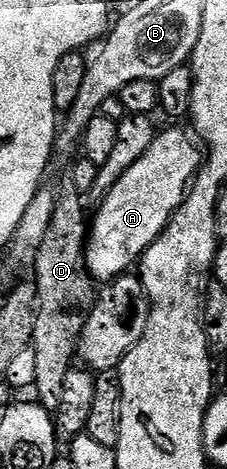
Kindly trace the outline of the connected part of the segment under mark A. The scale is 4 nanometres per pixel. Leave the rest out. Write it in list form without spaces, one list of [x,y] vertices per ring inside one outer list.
[[[170,126],[167,132],[159,131],[154,137],[152,146],[144,150],[144,158],[134,163],[120,182],[112,186],[112,190],[97,205],[98,213],[93,213],[92,223],[88,228],[88,243],[86,246],[86,266],[95,281],[109,282],[117,276],[125,276],[130,268],[141,261],[142,256],[158,240],[158,235],[170,224],[178,207],[186,198],[187,191],[204,163],[204,152],[194,145],[195,137],[182,129],[182,126]]]

